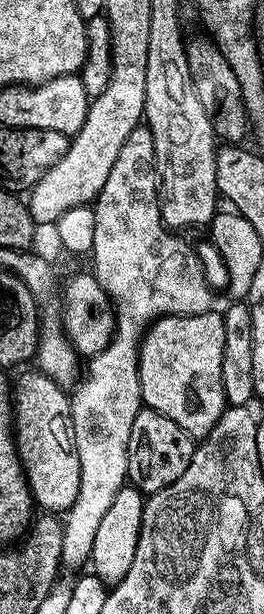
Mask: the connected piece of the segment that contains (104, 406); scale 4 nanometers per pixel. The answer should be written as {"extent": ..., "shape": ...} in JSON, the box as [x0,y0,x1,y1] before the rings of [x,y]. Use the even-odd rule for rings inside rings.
{"extent":[60,123,213,570],"shape":[[[144,123],[137,125],[134,131],[130,131],[130,135],[126,135],[126,143],[122,145],[122,151],[118,151],[114,167],[110,167],[110,175],[94,202],[94,210],[94,241],[90,252],[94,265],[92,274],[112,301],[112,308],[116,311],[116,325],[132,325],[132,329],[116,329],[108,347],[87,362],[86,376],[75,386],[76,394],[73,392],[70,397],[72,438],[78,451],[82,479],[78,499],[74,499],[74,503],[62,517],[64,530],[60,563],[65,570],[80,569],[83,565],[85,568],[89,564],[94,547],[94,534],[98,532],[106,511],[110,511],[114,495],[118,495],[118,491],[125,488],[128,481],[130,431],[142,408],[140,377],[132,377],[132,353],[140,353],[141,343],[136,333],[147,333],[152,324],[161,317],[189,317],[209,312],[213,306],[212,295],[206,289],[207,279],[200,273],[192,274],[192,269],[188,266],[187,247],[175,237],[177,234],[170,231],[160,216],[154,138]]]}

